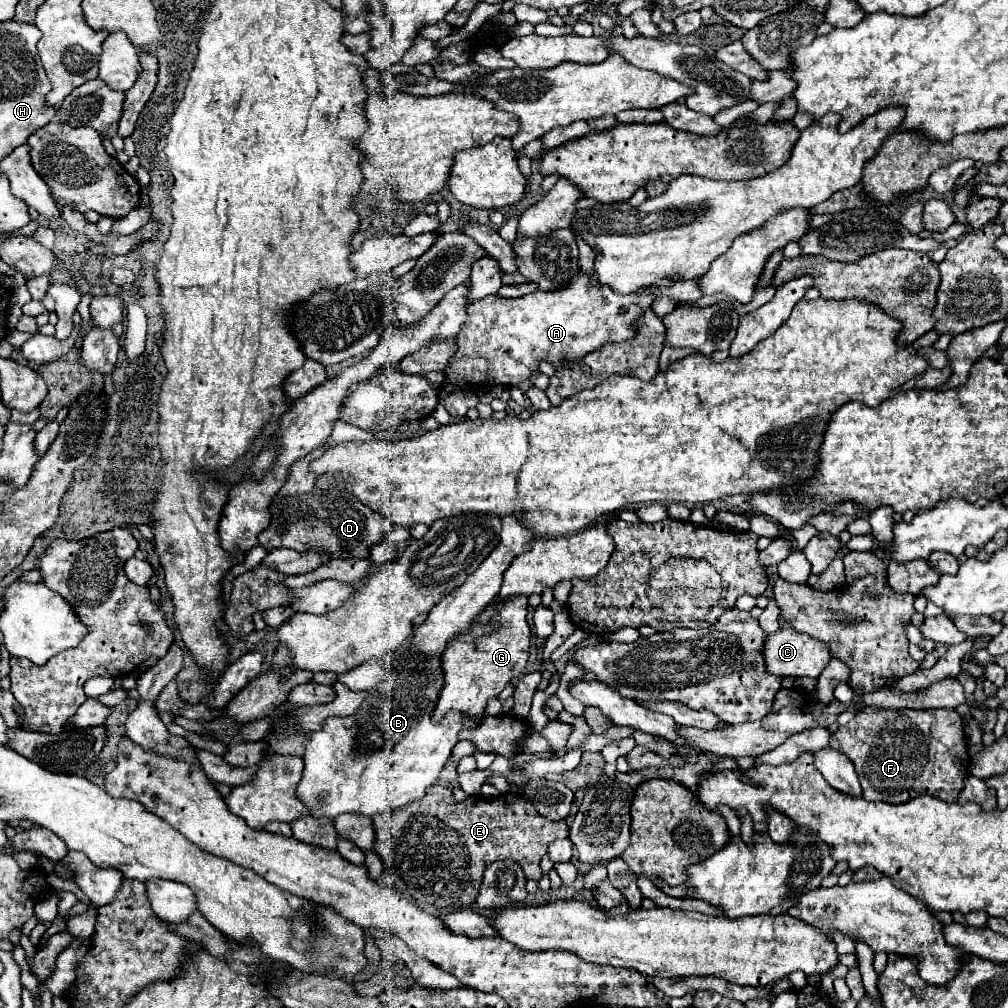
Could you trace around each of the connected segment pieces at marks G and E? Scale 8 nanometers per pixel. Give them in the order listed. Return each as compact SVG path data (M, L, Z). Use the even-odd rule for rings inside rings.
M514 596L510 604L502 604L502 608L486 610L470 632L458 636L458 640L450 642L450 648L442 654L442 672L444 686L440 690L436 708L432 712L432 722L440 722L442 716L450 710L462 712L466 720L480 724L486 716L488 700L500 696L508 682L514 682L524 674L524 664L530 654L531 628L527 622L528 597ZM486 614L494 614L494 618L486 620Z
M434 784L426 794L398 812L374 816L374 830L376 852L394 888L432 916L470 908L480 892L486 866L496 860L518 862L526 880L538 882L542 878L540 860L548 844L556 838L568 838L564 820L550 822L538 816L536 808L520 792L506 792L494 798L466 796L458 802L450 788Z

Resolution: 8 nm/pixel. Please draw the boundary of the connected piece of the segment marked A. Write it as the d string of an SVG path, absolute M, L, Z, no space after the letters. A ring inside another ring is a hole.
M582 272L562 292L538 290L522 298L490 294L466 304L470 318L456 336L458 350L444 368L444 374L450 380L470 386L518 386L538 372L544 360L556 368L564 364L572 368L588 352L608 342L622 342L636 336L638 318L650 308L654 298L654 294L618 296Z

